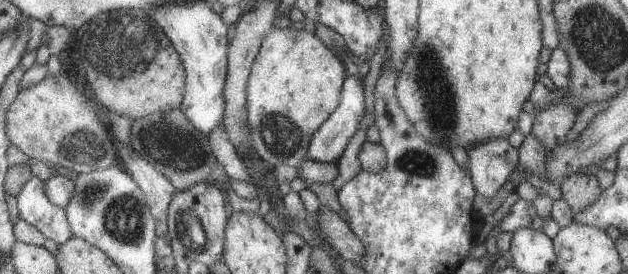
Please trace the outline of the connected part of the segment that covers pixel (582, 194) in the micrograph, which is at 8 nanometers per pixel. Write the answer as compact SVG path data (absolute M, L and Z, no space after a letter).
M573 174L558 182L561 199L564 199L573 213L588 207L600 196L598 182L594 175Z

